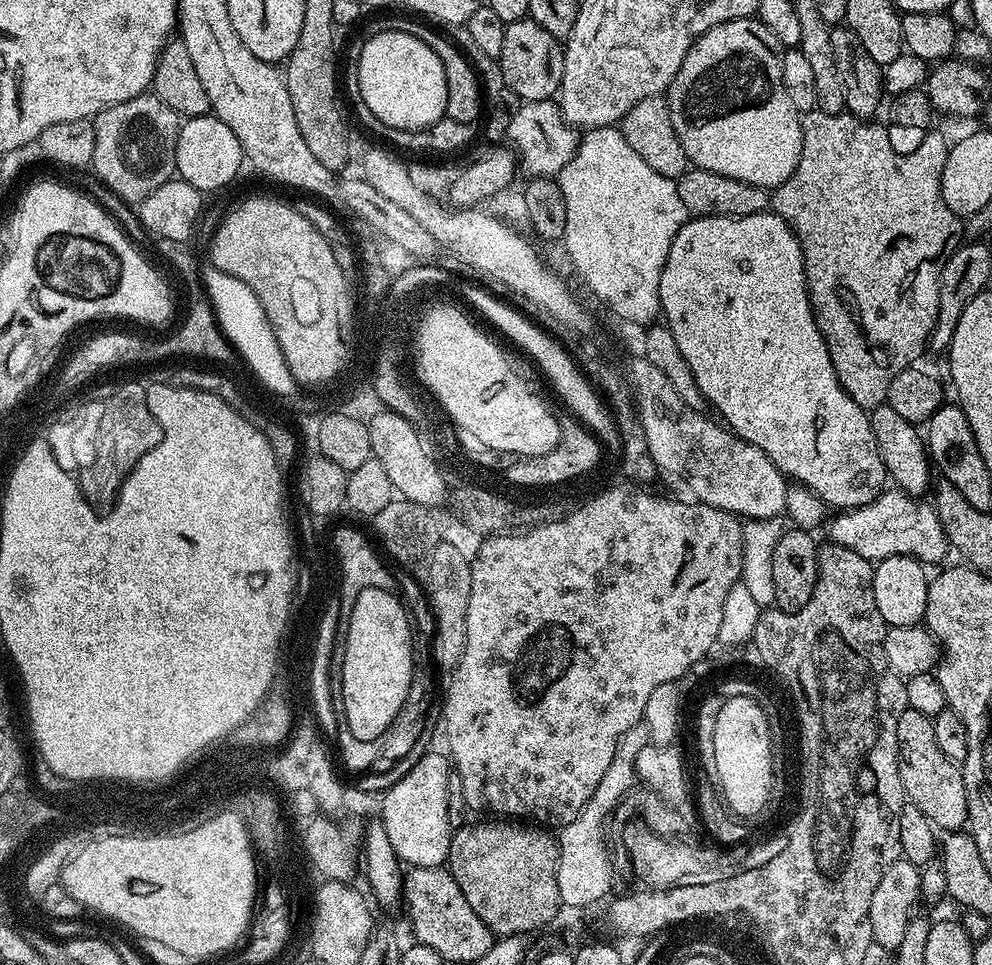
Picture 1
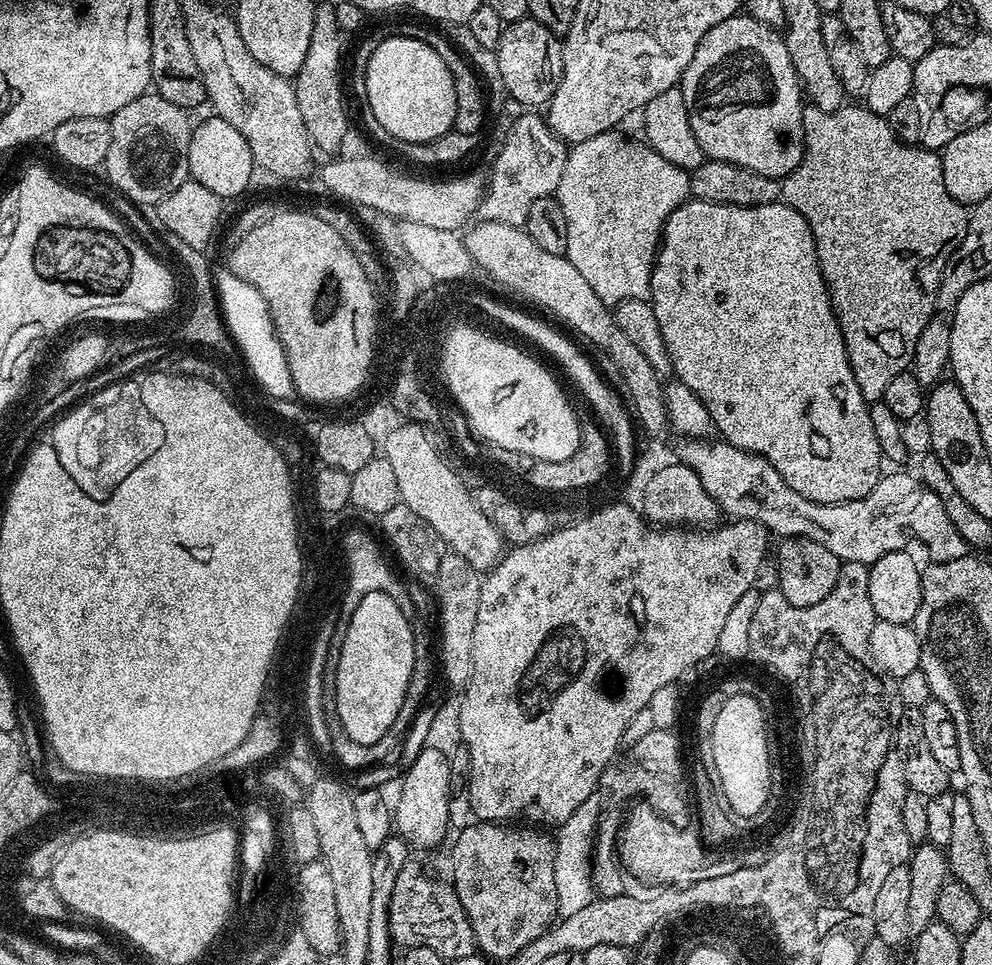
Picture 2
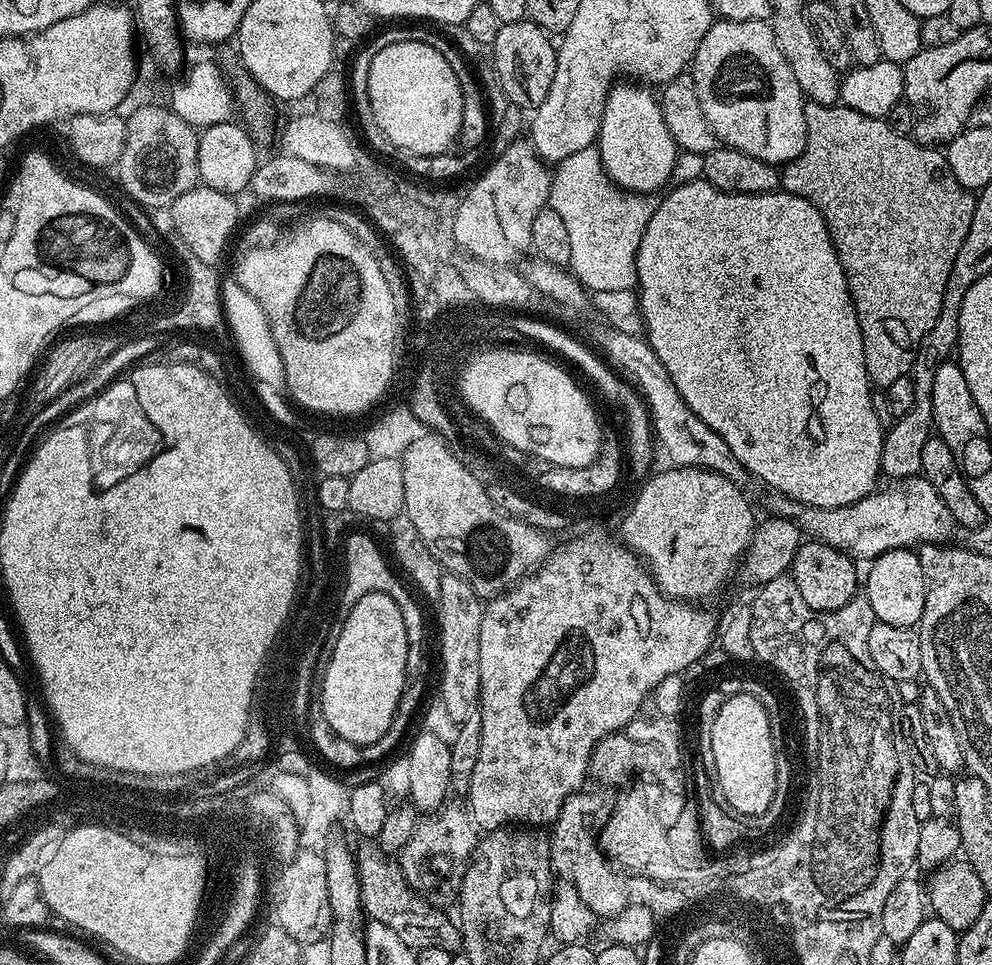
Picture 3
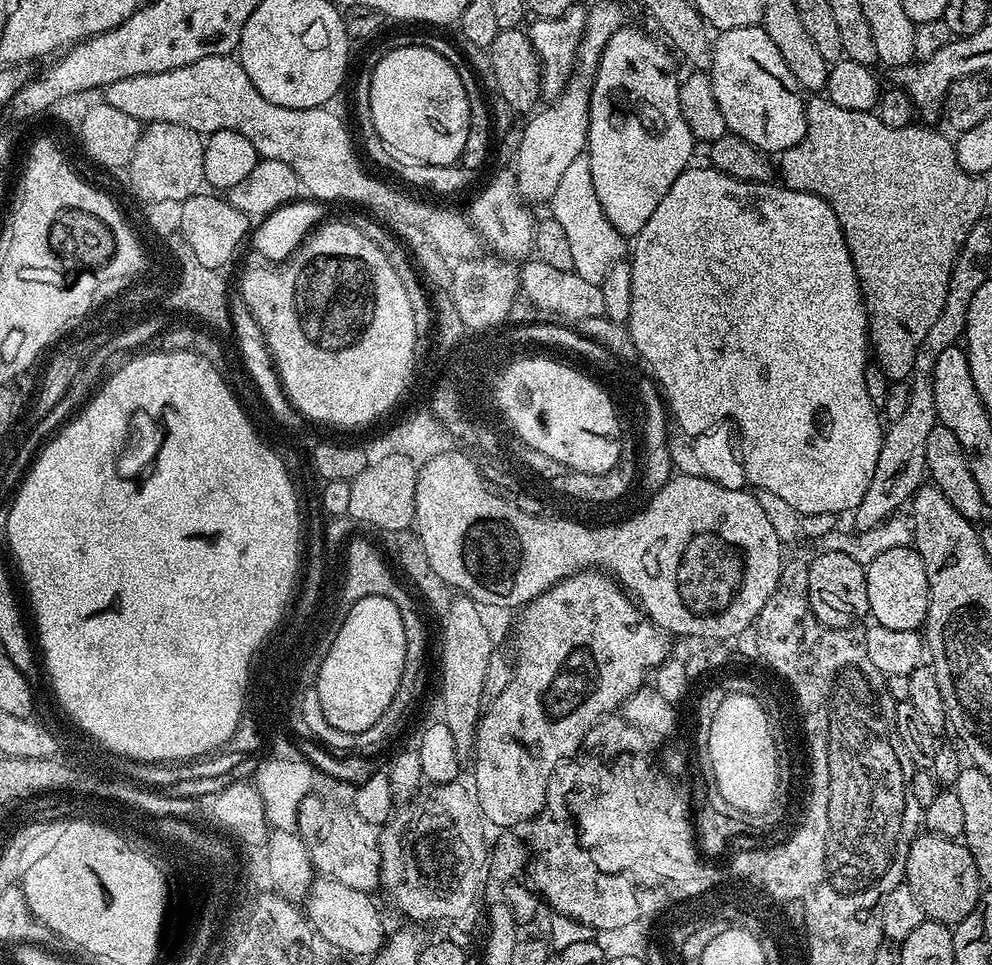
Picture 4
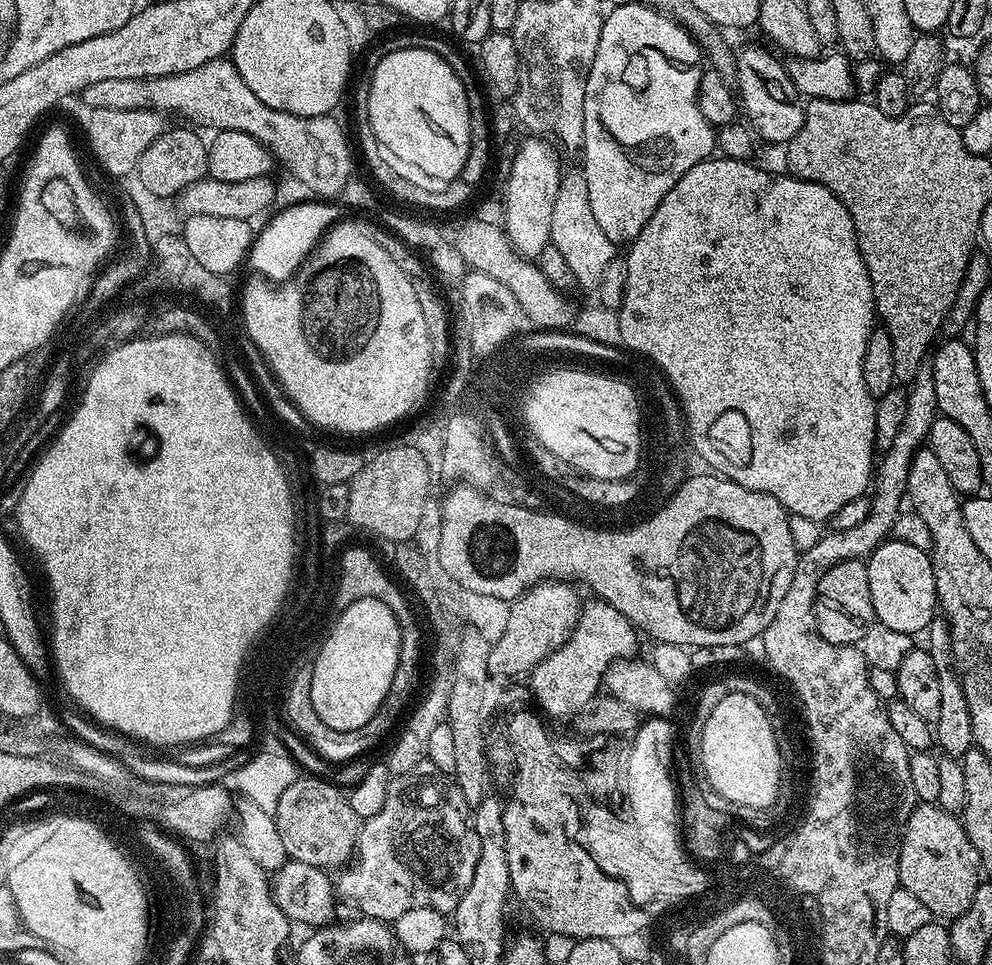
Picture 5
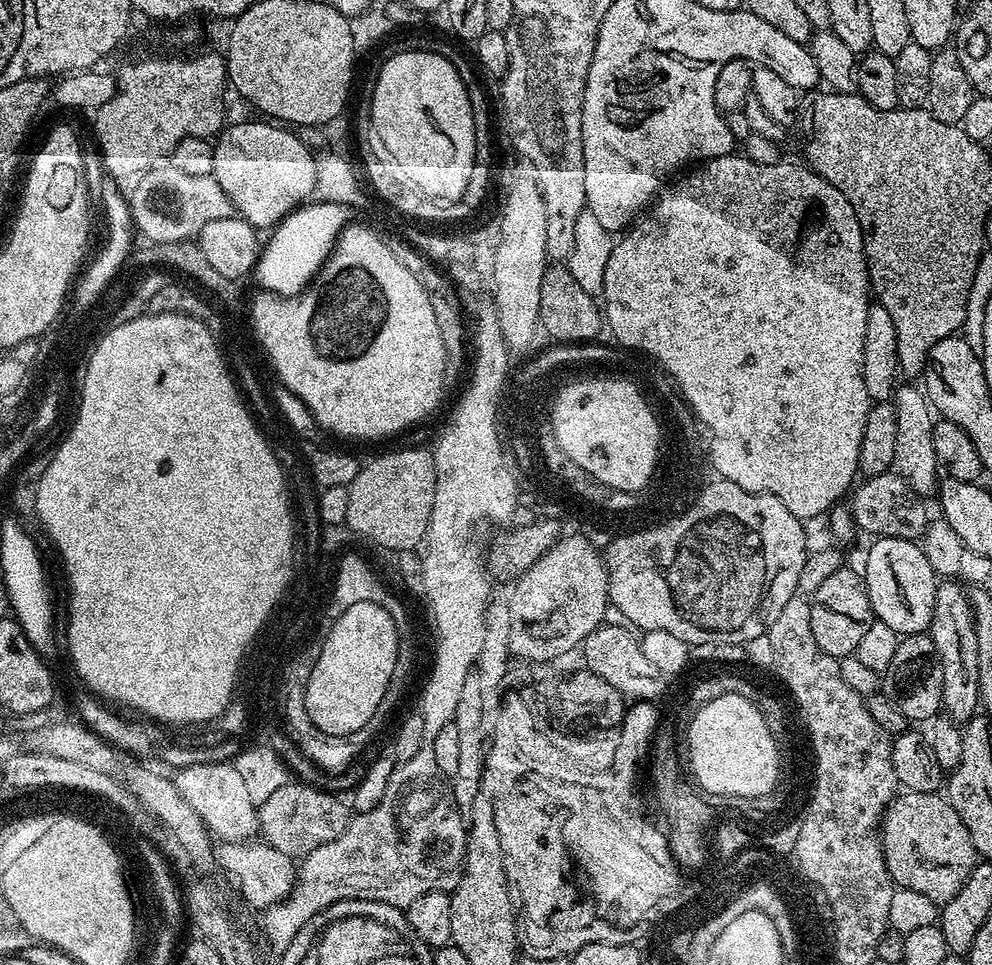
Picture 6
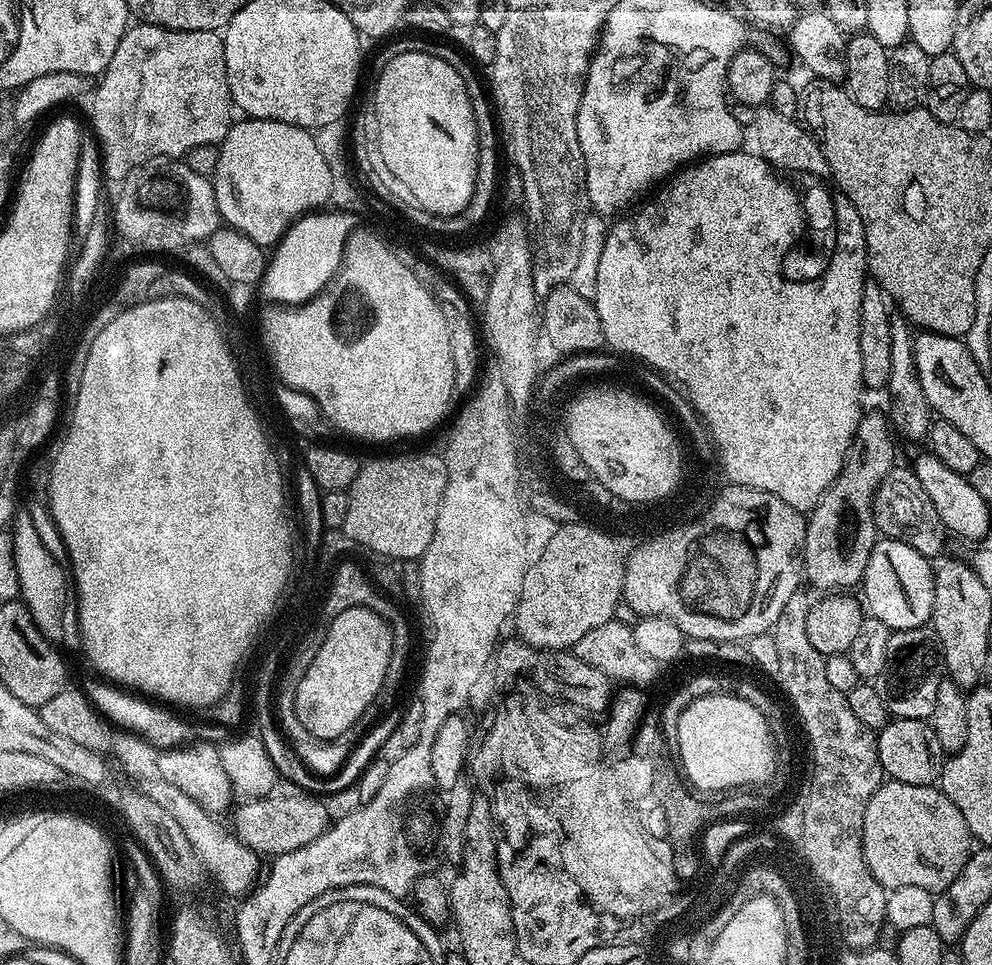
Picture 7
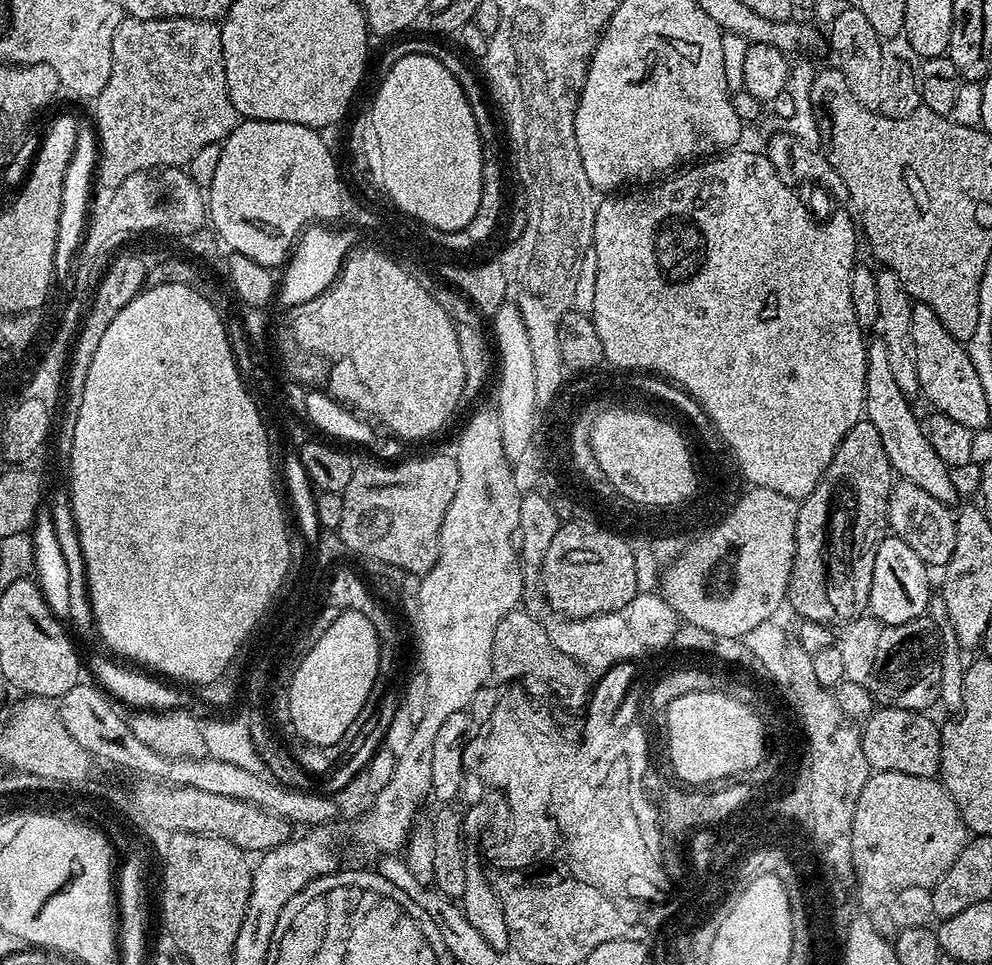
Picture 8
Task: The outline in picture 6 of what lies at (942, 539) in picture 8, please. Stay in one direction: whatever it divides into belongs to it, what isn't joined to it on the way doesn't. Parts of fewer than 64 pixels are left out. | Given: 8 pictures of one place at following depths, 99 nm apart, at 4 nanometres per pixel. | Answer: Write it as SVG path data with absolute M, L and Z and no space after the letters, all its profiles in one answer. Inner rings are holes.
M889 470L882 475L867 477L861 482L863 483L860 486L858 484L853 489L848 500L848 509L852 516L853 525L857 527L859 531L862 529L870 533L870 536L876 538L888 536L911 541L915 541L923 536L930 523L930 516L928 516L928 510L926 508L927 501L912 492L900 473Z

